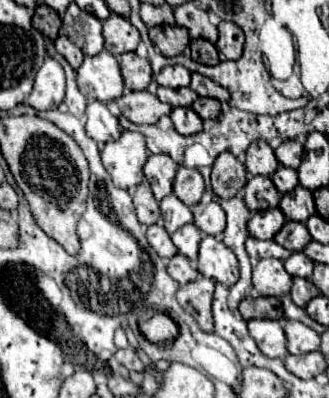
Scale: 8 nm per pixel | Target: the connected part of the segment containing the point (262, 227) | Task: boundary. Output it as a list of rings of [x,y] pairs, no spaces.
[[[279,207],[275,209],[267,209],[267,211],[257,211],[251,221],[247,223],[247,229],[251,233],[251,237],[257,239],[273,239],[275,233],[283,227],[285,223],[285,215],[279,211]]]

